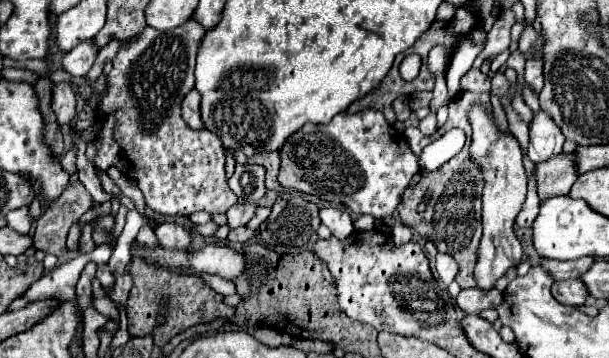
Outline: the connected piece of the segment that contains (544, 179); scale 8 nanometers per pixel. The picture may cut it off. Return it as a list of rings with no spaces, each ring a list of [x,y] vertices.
[[[561,152],[561,156],[553,156],[551,160],[545,160],[537,164],[535,178],[541,198],[557,196],[557,194],[569,194],[571,184],[577,180],[577,152]]]

